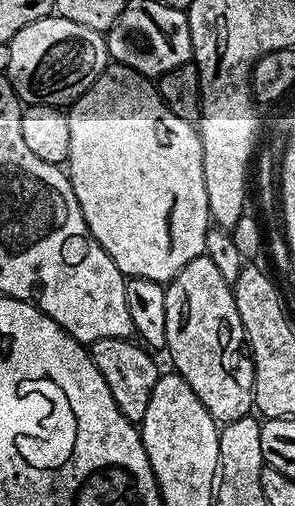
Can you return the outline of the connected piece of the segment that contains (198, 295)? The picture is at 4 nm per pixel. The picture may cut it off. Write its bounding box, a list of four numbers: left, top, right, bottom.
[165,254,255,425]

